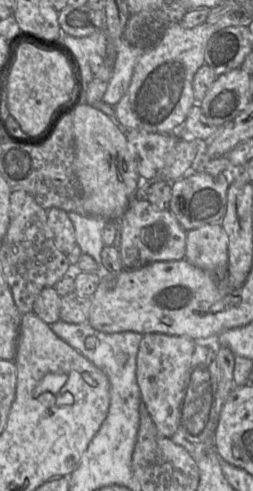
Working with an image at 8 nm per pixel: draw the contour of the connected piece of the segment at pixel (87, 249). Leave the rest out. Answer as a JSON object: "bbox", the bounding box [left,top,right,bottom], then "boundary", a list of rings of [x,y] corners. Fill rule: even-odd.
{"bbox":[67,212,108,277],"boundary":[[[67,212],[75,228],[77,245],[82,253],[91,256],[100,269],[100,277],[108,274],[103,266],[101,251],[105,244],[102,241],[102,231],[108,220],[102,217],[83,216],[75,212]]]}

